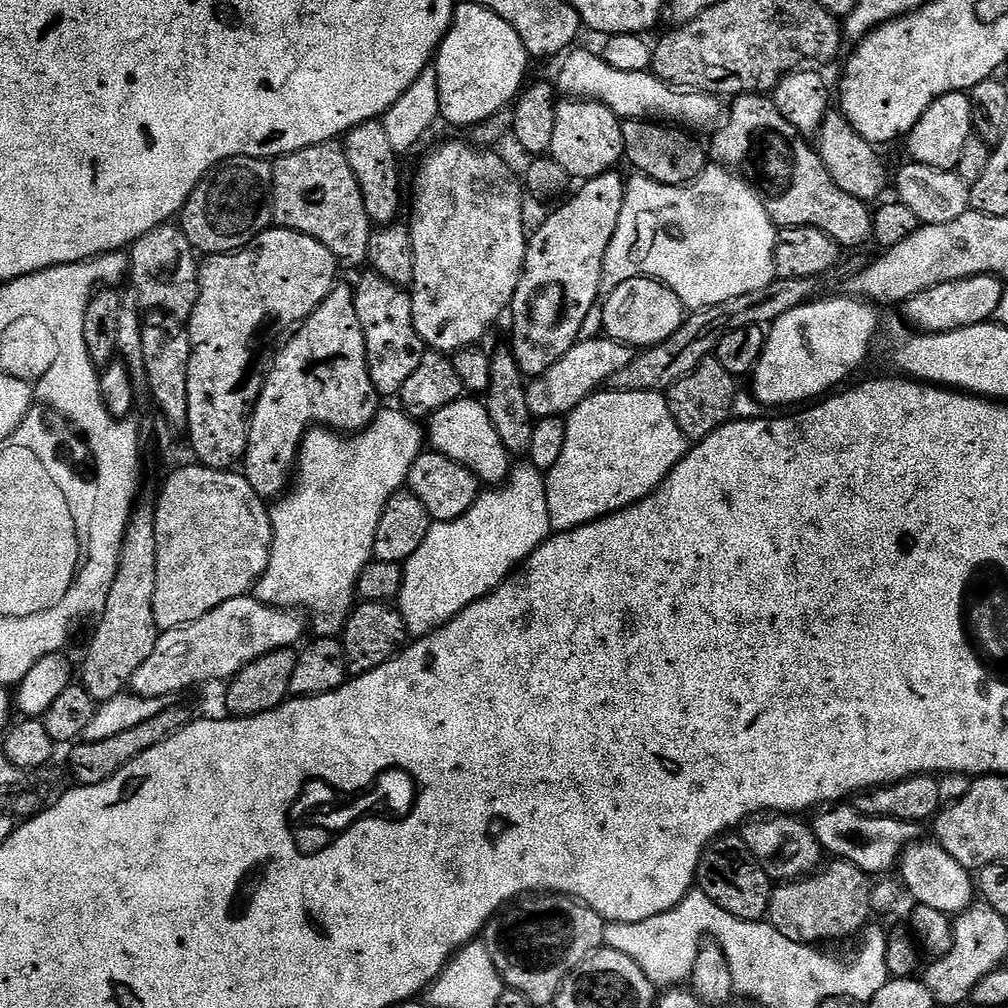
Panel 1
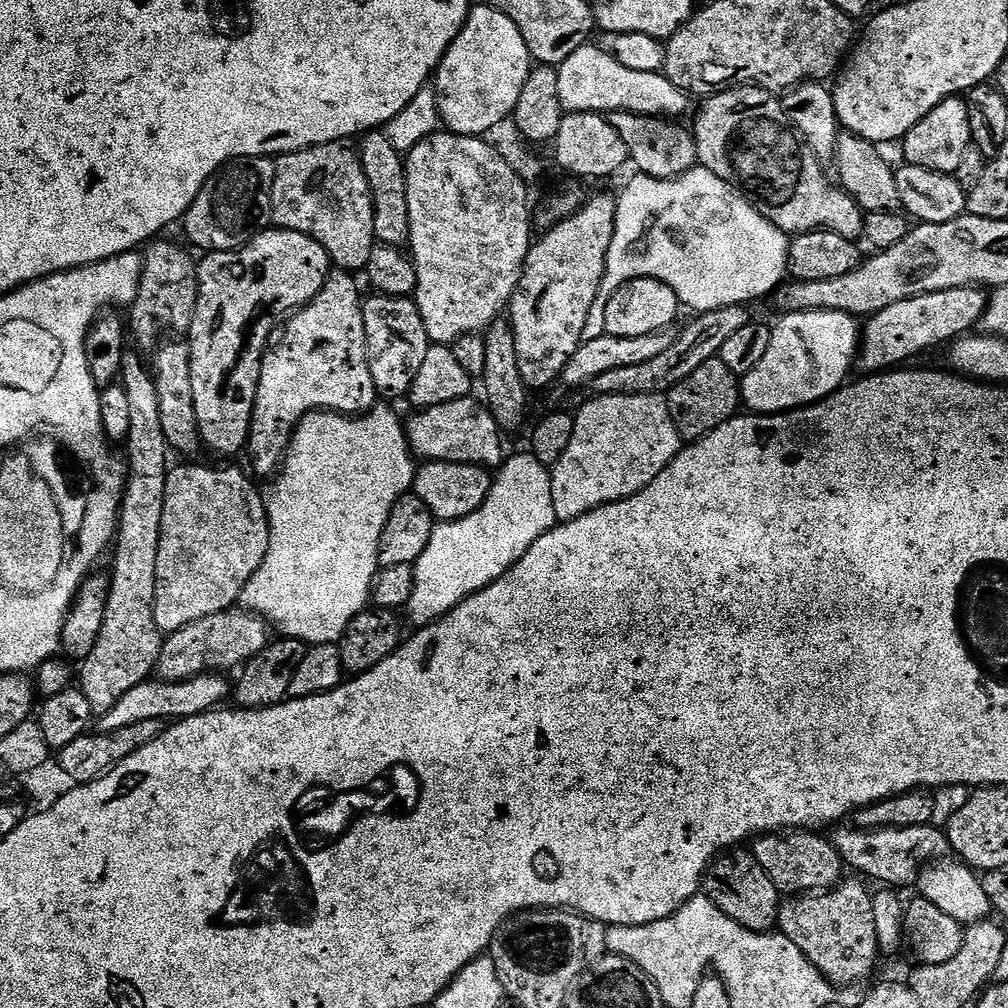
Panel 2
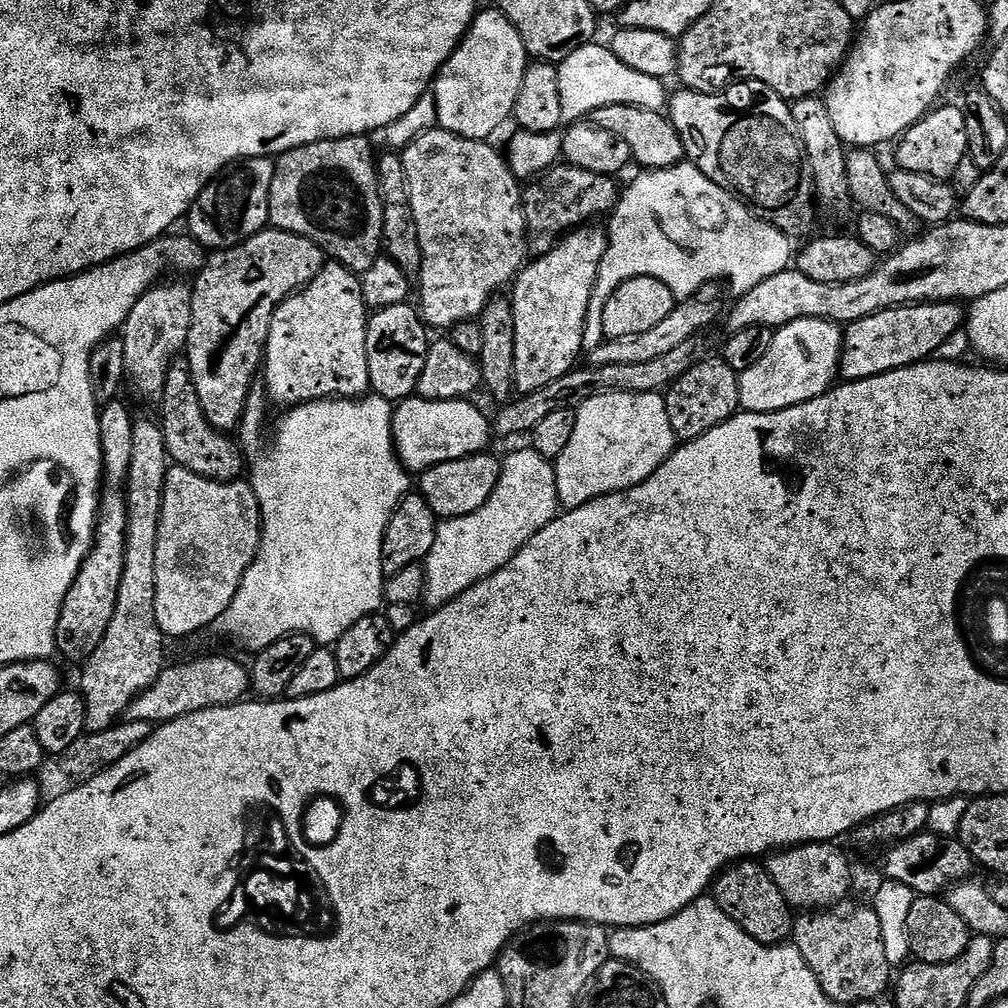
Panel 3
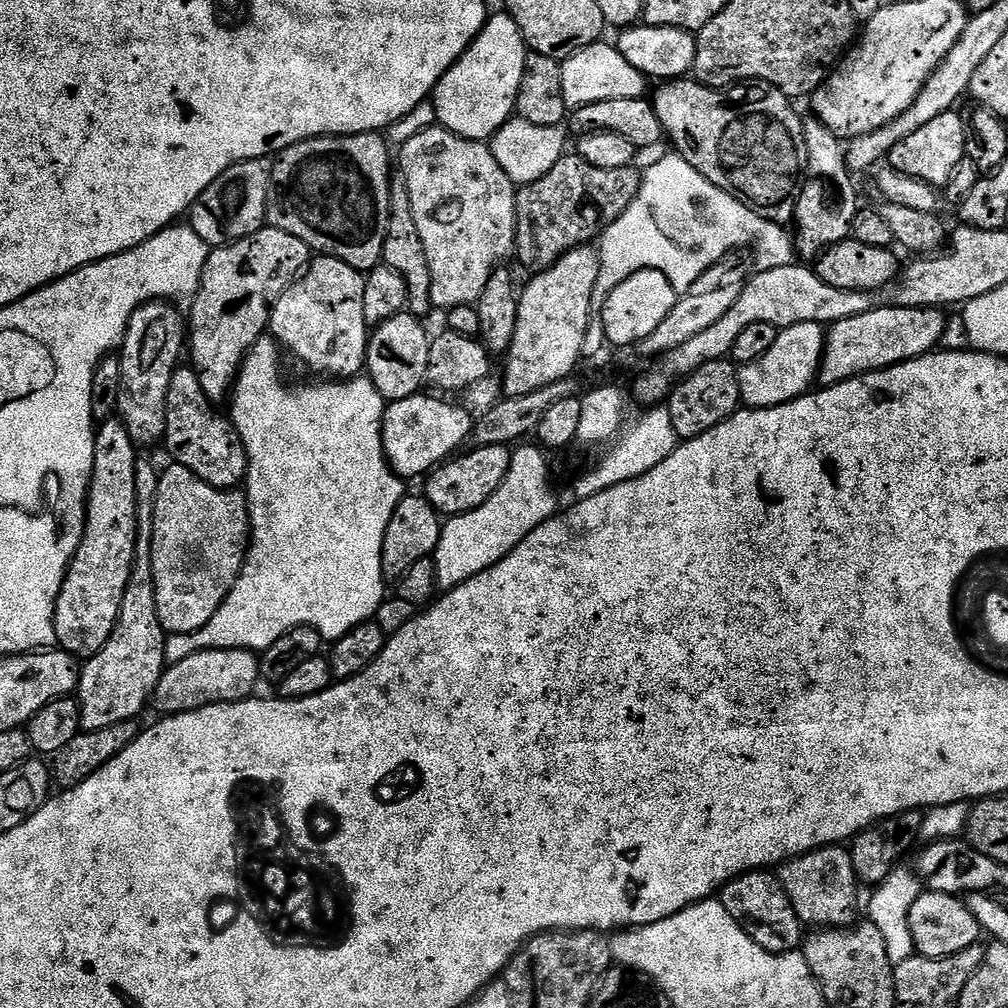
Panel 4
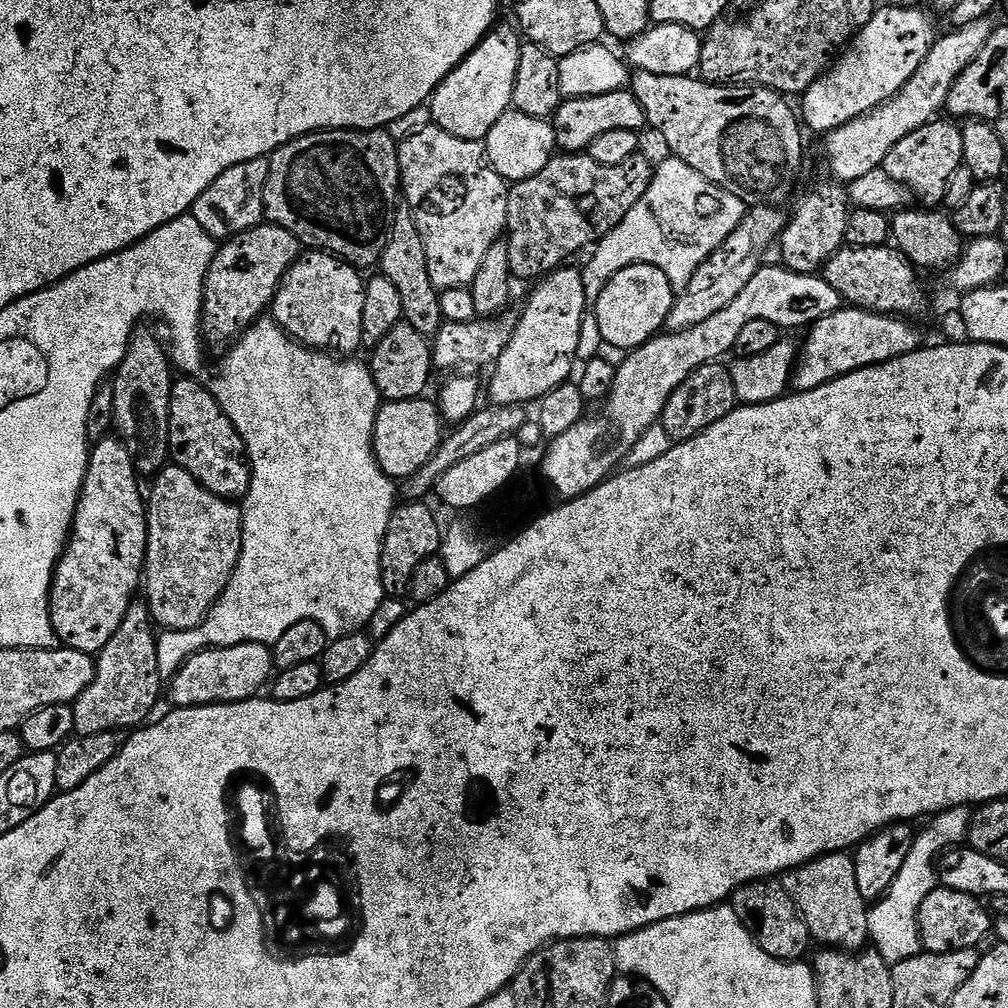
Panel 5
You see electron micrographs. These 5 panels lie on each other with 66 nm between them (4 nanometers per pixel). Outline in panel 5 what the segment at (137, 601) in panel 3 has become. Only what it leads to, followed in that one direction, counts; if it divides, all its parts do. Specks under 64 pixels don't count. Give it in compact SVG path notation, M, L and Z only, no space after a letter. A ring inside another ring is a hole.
M133 602L114 638L110 638L95 657L96 673L92 684L86 686L84 693L72 704L76 736L136 730L149 719L147 716L155 710L160 696L162 700L157 639L158 632L147 603Z

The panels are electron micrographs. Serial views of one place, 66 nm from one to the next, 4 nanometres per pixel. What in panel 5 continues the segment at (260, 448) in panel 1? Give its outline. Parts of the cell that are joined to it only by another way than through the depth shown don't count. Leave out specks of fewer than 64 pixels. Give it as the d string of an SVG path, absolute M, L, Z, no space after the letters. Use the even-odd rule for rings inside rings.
M308 250L290 266L272 300L271 319L305 348L352 354L363 345L362 310L366 280L361 269L328 252ZM361 276L361 277L360 277ZM344 352L344 353L340 353Z

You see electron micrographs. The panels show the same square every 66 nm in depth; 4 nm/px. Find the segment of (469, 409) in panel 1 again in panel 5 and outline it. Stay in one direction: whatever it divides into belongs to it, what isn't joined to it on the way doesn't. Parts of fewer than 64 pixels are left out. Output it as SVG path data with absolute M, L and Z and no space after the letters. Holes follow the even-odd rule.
M417 398L414 400L390 400L381 403L380 412L376 415L376 425L374 426L374 438L372 445L376 451L376 460L380 464L380 469L387 476L391 476L393 481L404 482L412 476L440 449L440 442L446 435L446 424L440 415L440 409L435 403L432 404L428 398Z

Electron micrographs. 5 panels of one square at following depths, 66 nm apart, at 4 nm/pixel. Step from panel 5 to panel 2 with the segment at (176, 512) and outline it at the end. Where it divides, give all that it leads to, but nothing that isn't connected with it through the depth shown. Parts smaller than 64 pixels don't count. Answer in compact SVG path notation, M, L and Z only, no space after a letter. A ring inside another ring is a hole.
M184 462L169 471L166 478L166 502L162 502L162 526L158 538L158 578L156 579L156 601L154 602L154 618L158 622L161 633L171 634L198 622L202 618L210 618L219 612L229 611L239 601L242 590L250 578L262 566L266 558L266 550L270 550L270 526L268 525L268 505L265 497L248 481L247 471L239 472L236 468L207 468L204 464L192 464L196 462Z

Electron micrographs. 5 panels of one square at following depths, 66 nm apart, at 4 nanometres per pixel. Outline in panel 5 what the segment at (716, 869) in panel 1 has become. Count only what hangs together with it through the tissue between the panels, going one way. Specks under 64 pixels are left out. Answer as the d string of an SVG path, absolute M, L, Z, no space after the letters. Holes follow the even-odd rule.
M779 879L756 880L753 884L742 886L730 897L730 906L734 914L738 914L746 930L750 930L756 944L762 946L762 950L766 950L770 958L800 962L805 959L808 947L813 947L814 941L804 921L804 915L798 910L790 894L786 894Z

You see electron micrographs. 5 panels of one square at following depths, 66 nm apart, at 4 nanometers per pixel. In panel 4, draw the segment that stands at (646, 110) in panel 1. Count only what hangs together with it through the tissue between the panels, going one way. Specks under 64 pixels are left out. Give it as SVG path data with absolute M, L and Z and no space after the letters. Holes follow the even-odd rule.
M597 42L586 46L580 52L568 57L561 63L562 94L569 109L575 110L590 102L610 102L610 98L645 99L649 81L646 77L630 66L626 58L619 53L616 46Z

